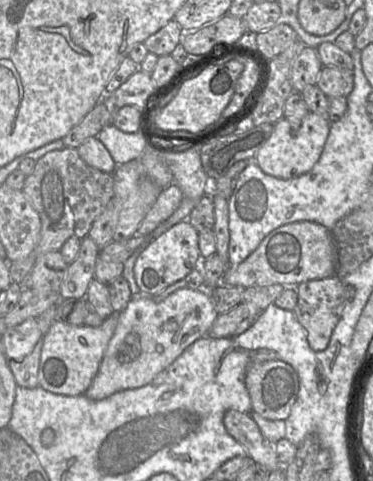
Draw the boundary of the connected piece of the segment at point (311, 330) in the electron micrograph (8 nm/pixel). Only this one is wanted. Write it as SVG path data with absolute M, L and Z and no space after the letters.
M336 276L324 279L314 279L296 286L298 300L293 309L299 323L304 327L309 346L314 351L323 351L327 348L332 332L336 327L342 312L347 304L345 289L342 280Z

